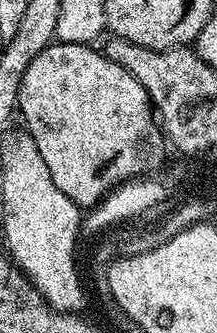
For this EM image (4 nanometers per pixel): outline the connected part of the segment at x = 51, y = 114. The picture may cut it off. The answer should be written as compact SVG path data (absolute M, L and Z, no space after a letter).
M60 41L46 46L25 68L17 107L21 118L23 114L22 125L33 144L37 144L45 168L49 168L53 184L80 208L96 207L120 183L154 171L164 161L165 147L160 123L153 117L151 98L142 84L121 64L114 63L98 49L91 49L95 48Z

